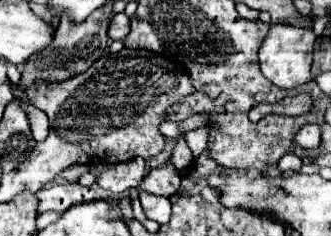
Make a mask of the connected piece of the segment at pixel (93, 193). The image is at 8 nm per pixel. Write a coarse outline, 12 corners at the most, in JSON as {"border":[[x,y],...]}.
{"border":[[53,183],[36,193],[39,213],[71,205],[115,199],[111,191]]}

